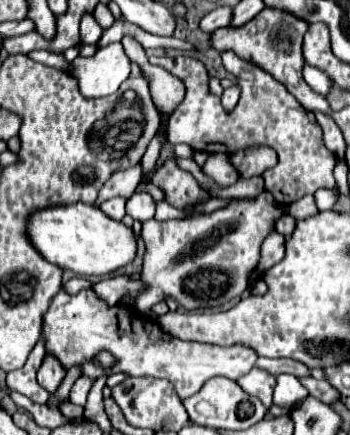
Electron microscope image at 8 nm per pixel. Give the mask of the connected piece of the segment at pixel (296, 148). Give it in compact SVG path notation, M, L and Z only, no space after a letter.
M224 54L226 70L236 76L240 84L240 100L232 112L226 112L220 104L220 98L208 90L208 74L200 60L190 56L150 56L152 64L168 68L170 74L178 76L186 86L184 102L174 110L168 124L168 138L176 144L188 144L194 150L224 152L230 154L238 148L250 144L268 144L278 152L278 164L272 170L266 170L264 182L266 190L272 192L278 204L288 206L290 202L300 200L304 194L314 194L318 188L334 188L334 154L324 146L322 128L318 126L312 112L304 110L300 102L276 80L272 80L264 70L236 58L236 54Z

